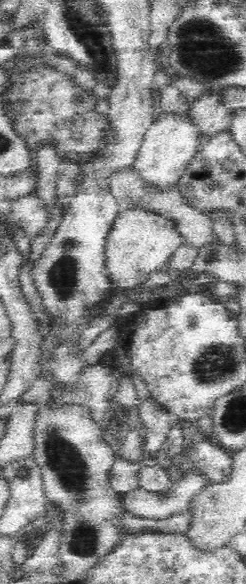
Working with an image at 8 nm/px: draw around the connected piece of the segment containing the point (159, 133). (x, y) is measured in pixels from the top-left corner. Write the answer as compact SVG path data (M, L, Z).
M172 111L157 112L156 118L145 133L142 147L132 166L136 166L143 179L151 185L168 189L179 183L180 176L186 172L188 163L200 151L202 146L200 137L202 137L200 126L192 120L189 111L181 114Z

